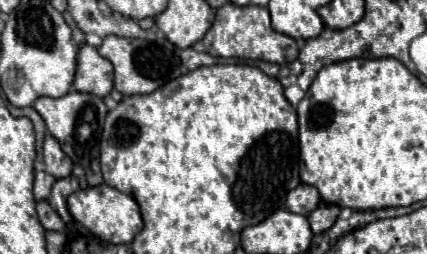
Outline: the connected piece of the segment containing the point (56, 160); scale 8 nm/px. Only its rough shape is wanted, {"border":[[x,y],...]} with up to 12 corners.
{"border":[[46,134],[44,170],[54,178],[72,172],[72,160]]}

